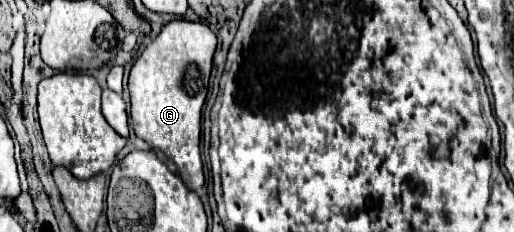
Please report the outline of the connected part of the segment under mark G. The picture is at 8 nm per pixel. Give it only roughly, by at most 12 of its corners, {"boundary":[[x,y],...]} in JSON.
{"boundary":[[176,19],[132,65],[132,127],[204,185],[216,35]]}

